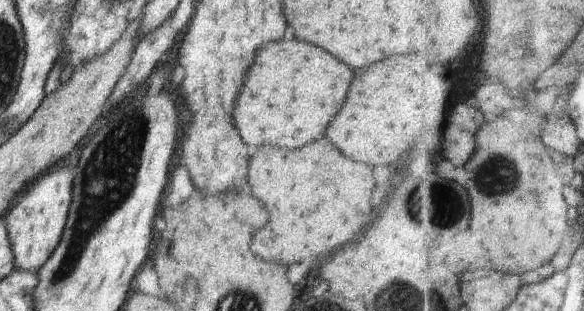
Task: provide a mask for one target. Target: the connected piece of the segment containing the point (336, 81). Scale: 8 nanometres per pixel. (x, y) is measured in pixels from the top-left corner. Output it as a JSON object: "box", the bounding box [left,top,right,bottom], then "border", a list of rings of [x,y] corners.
{"box":[232,40,352,148],"border":[[[300,40],[270,42],[262,48],[262,52],[260,48],[256,50],[254,60],[260,62],[252,62],[248,72],[244,74],[244,86],[240,88],[232,114],[234,126],[238,128],[242,140],[250,146],[276,144],[280,148],[302,148],[302,144],[318,140],[324,134],[326,124],[336,116],[338,108],[342,108],[346,100],[352,70],[326,50]]]}

